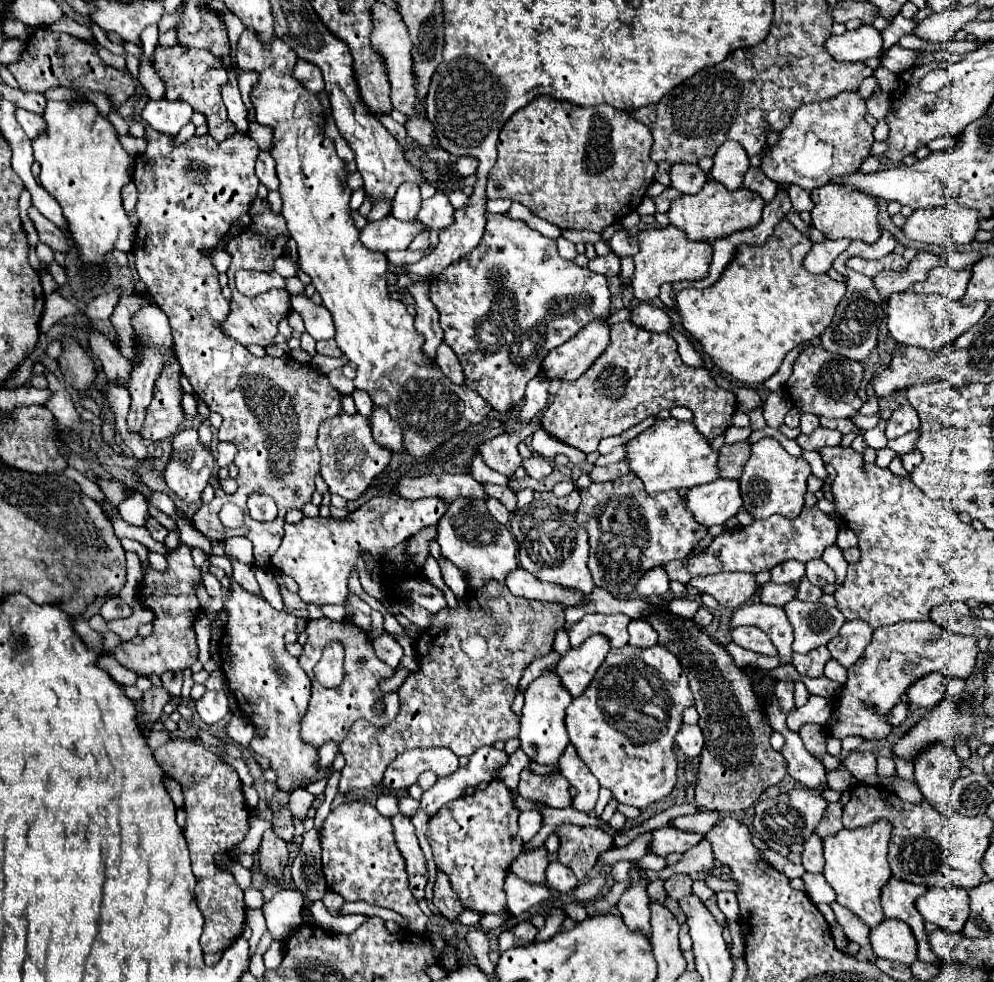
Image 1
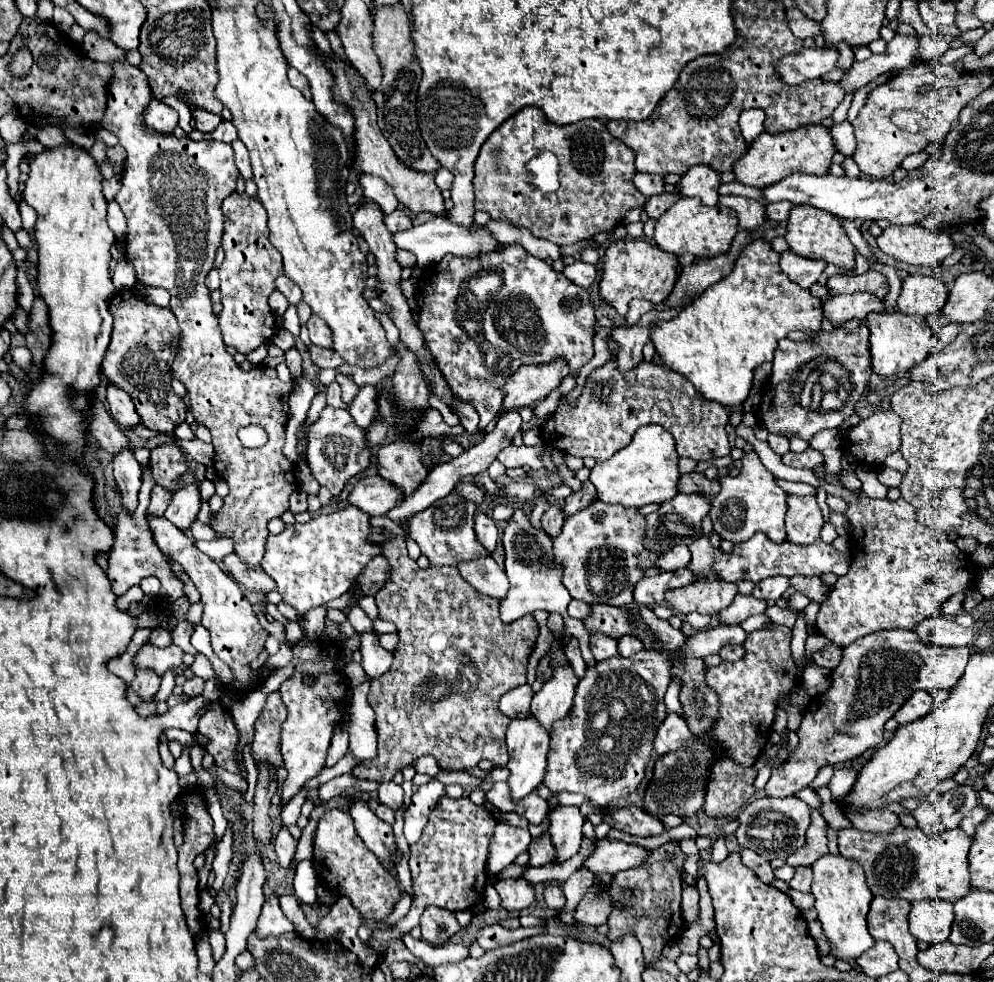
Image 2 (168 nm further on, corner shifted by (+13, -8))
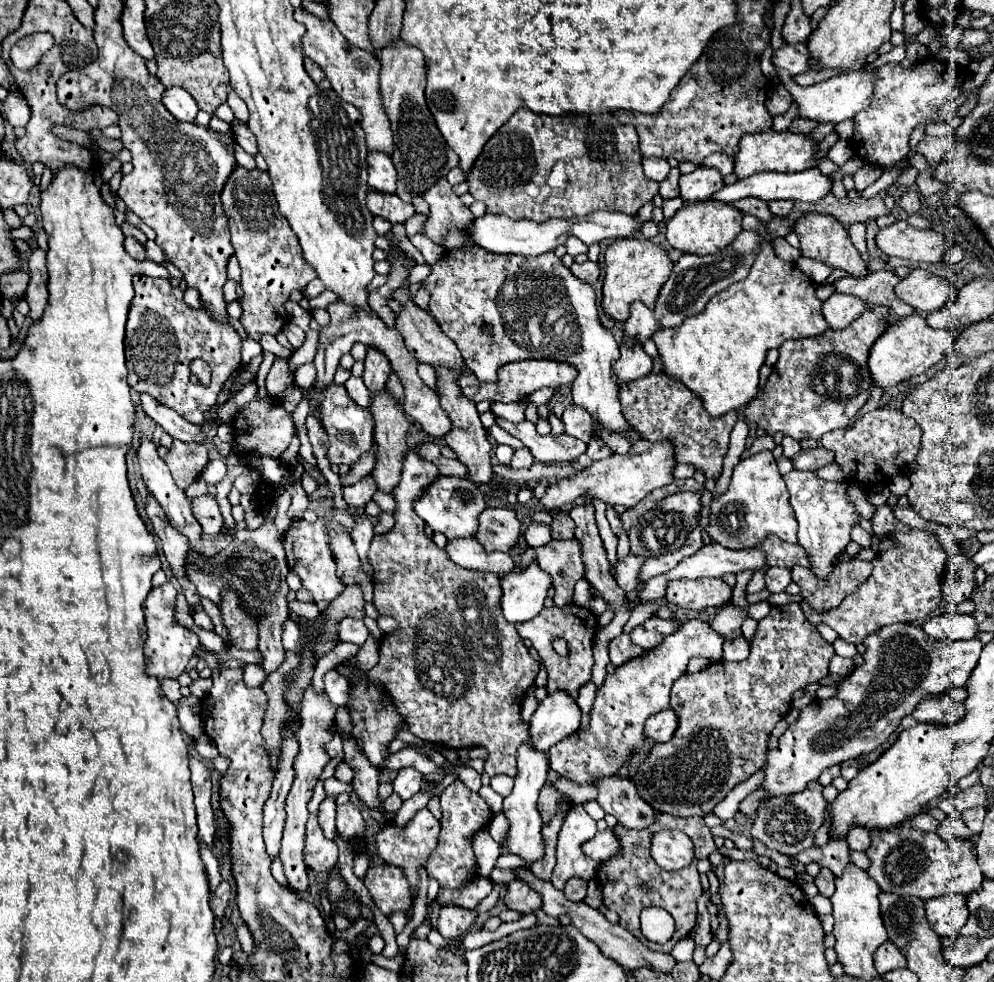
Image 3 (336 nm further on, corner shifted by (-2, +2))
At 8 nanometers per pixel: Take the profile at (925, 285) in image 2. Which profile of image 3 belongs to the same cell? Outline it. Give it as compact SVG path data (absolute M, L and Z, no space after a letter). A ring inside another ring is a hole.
M922 268L912 270L894 288L896 296L920 312L938 310L946 300L954 296L954 290L942 276L934 276Z

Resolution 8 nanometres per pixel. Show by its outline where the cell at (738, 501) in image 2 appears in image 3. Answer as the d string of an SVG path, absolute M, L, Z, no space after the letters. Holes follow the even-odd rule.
M772 452L752 454L736 464L730 486L710 504L710 516L704 530L714 542L730 550L756 548L770 534L778 536L784 542L798 544L798 524L794 518L794 510L788 504L786 484L776 468Z

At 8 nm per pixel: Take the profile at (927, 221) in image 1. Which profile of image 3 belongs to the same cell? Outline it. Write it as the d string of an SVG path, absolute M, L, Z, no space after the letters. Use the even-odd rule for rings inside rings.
M904 220L878 230L874 240L886 256L926 264L942 262L948 248L948 242L942 234L936 234L932 230L916 230Z

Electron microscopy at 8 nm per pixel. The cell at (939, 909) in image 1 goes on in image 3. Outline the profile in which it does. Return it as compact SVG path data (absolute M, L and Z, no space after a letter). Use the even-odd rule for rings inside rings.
M948 894L926 902L926 918L938 936L956 938L968 920L966 896Z

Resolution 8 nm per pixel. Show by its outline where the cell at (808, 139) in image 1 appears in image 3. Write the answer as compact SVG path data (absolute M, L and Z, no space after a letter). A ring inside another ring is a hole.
M768 130L762 134L748 134L740 138L740 150L734 156L734 176L744 178L758 172L800 172L816 166L814 152L818 142L804 138L804 134Z

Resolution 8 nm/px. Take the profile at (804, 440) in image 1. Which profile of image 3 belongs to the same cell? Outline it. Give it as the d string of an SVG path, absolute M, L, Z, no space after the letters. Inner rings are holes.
M812 448L812 450L800 450L794 458L792 458L792 464L794 464L794 470L818 470L818 468L824 468L828 464L834 462L834 454L828 452L826 448Z

